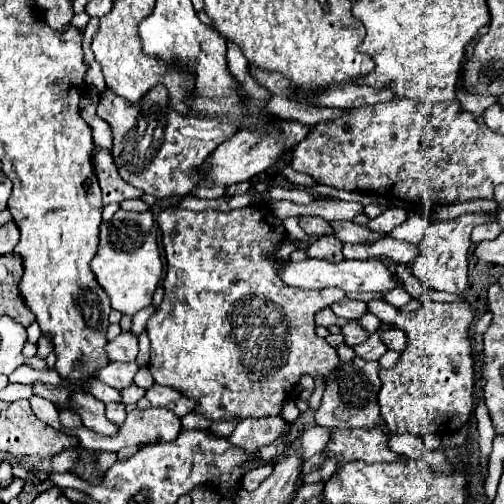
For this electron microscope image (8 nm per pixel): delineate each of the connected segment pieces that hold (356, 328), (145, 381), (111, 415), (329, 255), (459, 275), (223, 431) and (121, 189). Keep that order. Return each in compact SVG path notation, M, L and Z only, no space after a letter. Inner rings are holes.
M346 322L342 326L342 336L344 336L344 342L348 346L356 346L368 338L368 332L360 326L360 322Z
M140 368L136 372L136 376L134 376L134 384L140 386L140 388L150 388L154 384L154 378L152 378L150 370L148 368Z
M106 404L106 418L110 422L114 422L116 426L124 424L126 412L124 412L124 404Z
M322 236L306 250L308 258L324 258L328 262L340 262L342 256L342 242L336 236Z
M462 214L454 220L436 220L430 222L426 236L420 242L420 256L412 262L412 274L418 276L426 286L434 290L444 290L462 296L468 286L468 248L470 232L484 222L492 222L494 214Z
M230 420L230 422L214 422L214 424L210 426L210 432L228 438L228 436L234 432L234 428L236 428L236 420Z
M96 146L96 154L92 154L92 166L96 170L96 178L102 188L104 206L112 202L120 204L126 198L140 198L144 194L120 178L110 152L100 150L100 146Z

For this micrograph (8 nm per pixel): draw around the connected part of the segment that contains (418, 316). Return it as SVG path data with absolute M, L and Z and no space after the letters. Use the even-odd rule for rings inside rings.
M372 300L368 308L380 322L400 328L408 338L396 366L380 370L382 388L378 392L378 404L388 430L416 436L446 436L448 432L460 430L474 414L474 360L468 330L476 306L468 300L444 304L430 302L422 304L416 312L402 312L388 302Z

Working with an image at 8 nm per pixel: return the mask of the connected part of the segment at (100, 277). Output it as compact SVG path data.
M118 210L108 222L100 224L98 252L90 262L90 270L96 274L96 282L104 288L114 310L122 314L136 314L150 306L152 294L162 278L162 258L158 250L158 228L152 214Z

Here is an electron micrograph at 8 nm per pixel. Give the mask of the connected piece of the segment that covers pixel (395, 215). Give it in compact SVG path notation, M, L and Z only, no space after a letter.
M392 208L392 210L384 210L380 216L368 220L366 228L374 230L374 232L392 232L396 226L400 226L406 220L406 210L404 208Z

